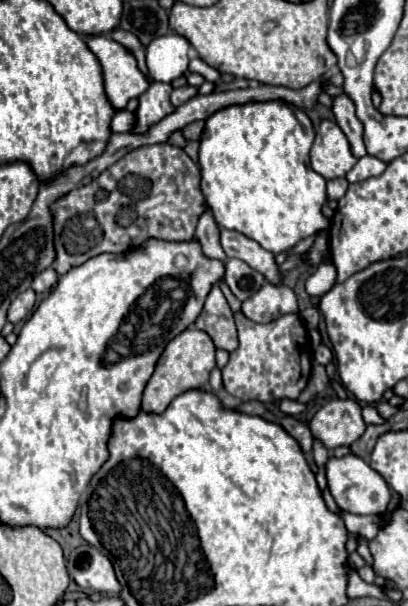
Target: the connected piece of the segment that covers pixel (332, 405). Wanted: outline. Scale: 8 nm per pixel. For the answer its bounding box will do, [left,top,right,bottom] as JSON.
[308,399,366,449]

